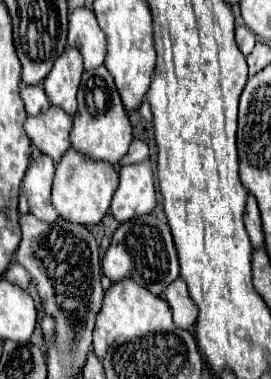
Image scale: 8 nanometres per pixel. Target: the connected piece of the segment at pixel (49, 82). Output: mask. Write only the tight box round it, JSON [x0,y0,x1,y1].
[43,49,83,115]

